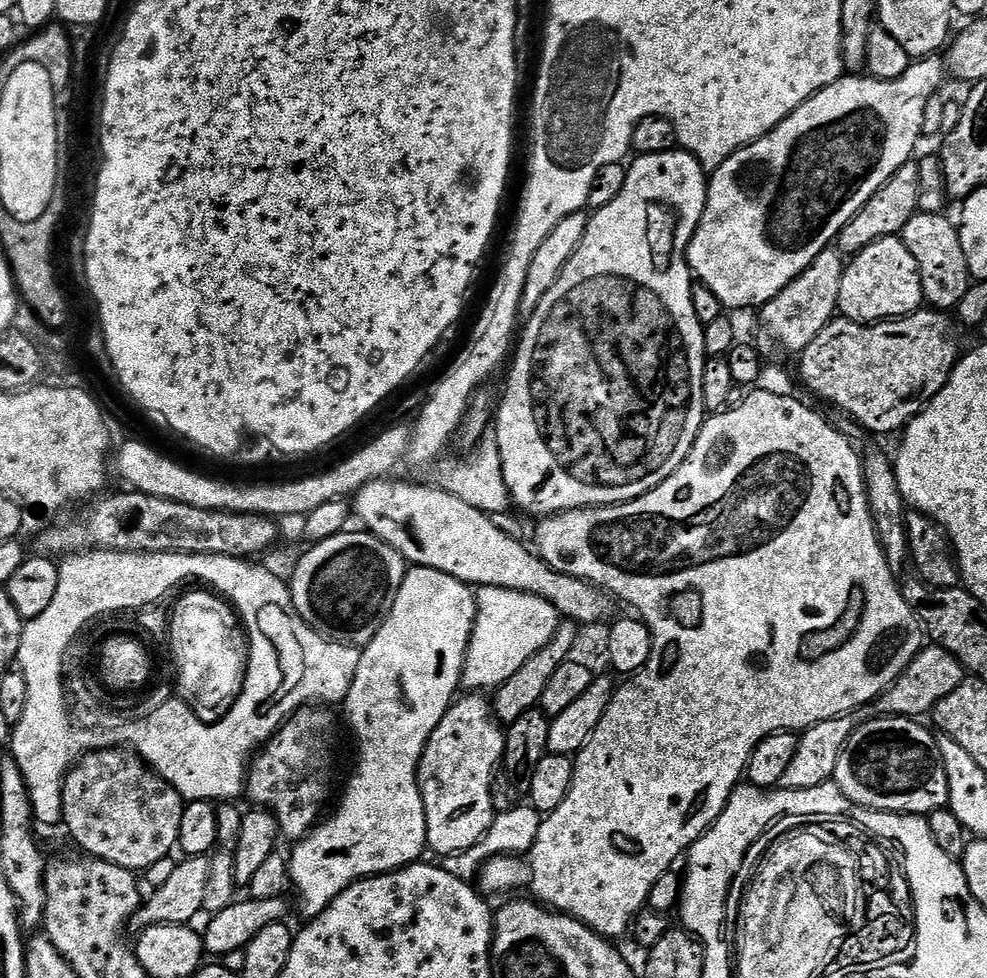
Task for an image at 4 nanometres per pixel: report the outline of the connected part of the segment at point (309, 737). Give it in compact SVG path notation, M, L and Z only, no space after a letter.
M305 706L298 709L298 711L295 712L293 716L289 716L287 722L270 737L267 744L263 745L263 747L255 753L254 759L251 761L248 769L248 779L246 781L247 799L252 799L253 802L256 803L253 805L259 806L261 809L272 813L272 816L276 819L278 826L280 827L280 836L283 837L283 839L288 839L289 842L304 839L304 837L316 827L322 816L320 807L327 802L328 791L332 788L332 751L336 748L336 716L332 712L335 711L328 706Z

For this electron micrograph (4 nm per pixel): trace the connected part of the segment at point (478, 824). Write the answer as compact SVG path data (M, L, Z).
M480 694L464 695L453 703L442 718L442 722L438 722L434 734L428 739L428 745L424 748L418 769L420 793L426 810L428 848L436 851L436 856L440 858L470 850L486 834L494 817L491 802L493 779L504 759L505 729L494 719L489 701L483 700L480 697L483 695Z

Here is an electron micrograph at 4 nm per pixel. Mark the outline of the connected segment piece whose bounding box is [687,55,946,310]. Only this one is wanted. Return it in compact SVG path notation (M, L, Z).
M935 55L909 63L906 74L893 80L877 80L864 74L845 75L834 81L829 88L820 89L806 102L802 102L802 106L798 106L798 110L791 112L775 130L750 142L744 148L738 149L734 154L730 154L730 158L726 158L726 162L722 162L722 166L718 166L718 170L711 173L708 181L708 201L704 207L700 225L688 243L688 266L692 269L693 277L699 283L710 286L710 290L714 290L718 302L725 309L759 310L766 302L775 298L783 288L790 286L790 282L794 282L794 278L798 278L798 274L802 274L802 270L806 270L806 266L810 266L810 262L814 262L814 258L818 258L818 254L822 254L822 250L829 248L839 237L846 222L850 222L850 218L854 218L854 214L858 214L858 210L862 210L862 206L866 206L866 202L870 202L870 198L878 194L881 186L898 169L913 159L912 151L915 150L916 143L922 140L926 102L930 102L930 98L941 91L940 87L944 84L944 72L946 76L945 61L939 55Z

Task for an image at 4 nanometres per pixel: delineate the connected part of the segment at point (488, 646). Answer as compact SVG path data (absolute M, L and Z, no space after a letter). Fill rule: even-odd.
M480 588L475 598L476 621L468 653L464 656L462 684L468 690L495 690L506 682L506 678L510 678L510 674L518 674L529 658L534 658L542 646L553 640L562 618L550 602L534 594L505 588Z

